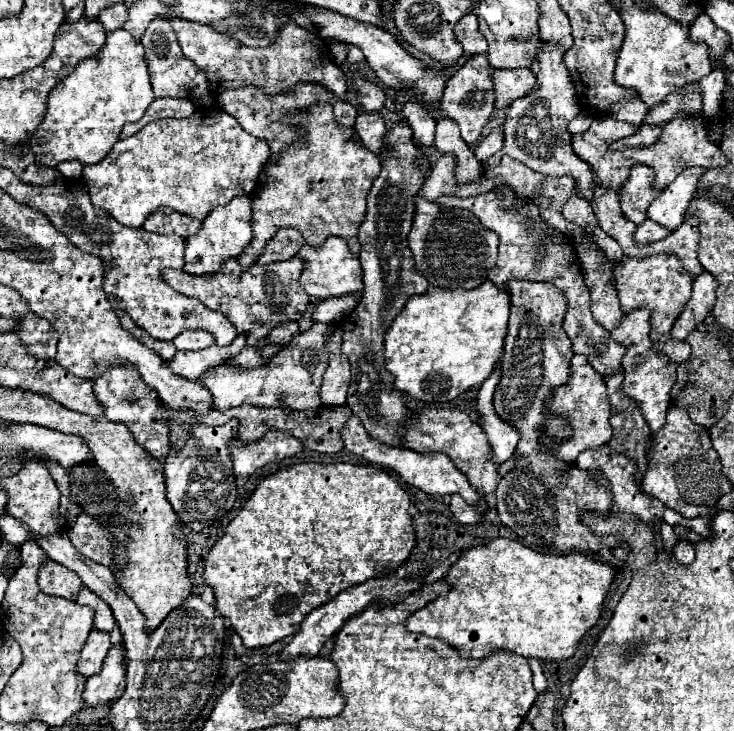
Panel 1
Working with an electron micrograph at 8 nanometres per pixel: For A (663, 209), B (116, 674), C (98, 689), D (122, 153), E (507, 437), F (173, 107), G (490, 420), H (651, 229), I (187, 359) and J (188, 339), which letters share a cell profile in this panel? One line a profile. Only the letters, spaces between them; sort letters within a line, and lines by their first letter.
A
B C
D
E G
F
H
I
J

